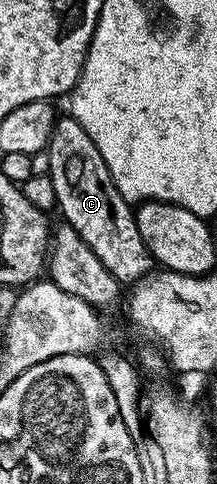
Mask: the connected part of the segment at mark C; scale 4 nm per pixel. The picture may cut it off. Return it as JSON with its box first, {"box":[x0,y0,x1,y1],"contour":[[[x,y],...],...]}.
{"box":[48,114,155,286],"contour":[[[71,114],[65,116],[58,115],[53,122],[53,128],[49,131],[50,170],[48,172],[51,182],[55,182],[55,198],[57,199],[57,208],[62,212],[64,223],[70,224],[95,250],[99,262],[111,270],[111,274],[117,279],[117,283],[122,286],[132,286],[138,280],[143,279],[154,271],[155,261],[153,255],[149,253],[148,246],[143,242],[139,234],[137,217],[130,201],[123,198],[123,194],[115,186],[111,178],[111,170],[107,170],[107,162],[103,162],[103,154],[95,150],[95,142],[91,142],[91,137],[87,135],[87,130],[79,126],[79,122]]]}

